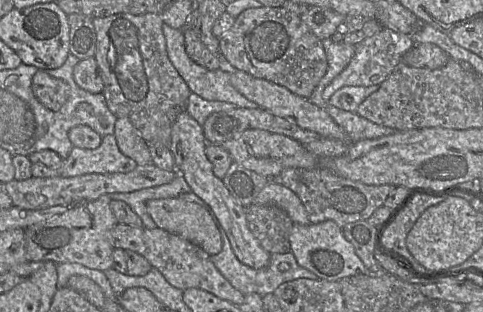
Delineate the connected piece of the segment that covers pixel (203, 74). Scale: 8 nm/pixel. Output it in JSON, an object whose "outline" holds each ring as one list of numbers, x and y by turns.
{"outline":[[163,24,168,57,191,92,209,101,224,101,238,107,259,108,258,105,241,93,230,83,232,73,208,70,194,62,186,53,184,29,175,29]]}

